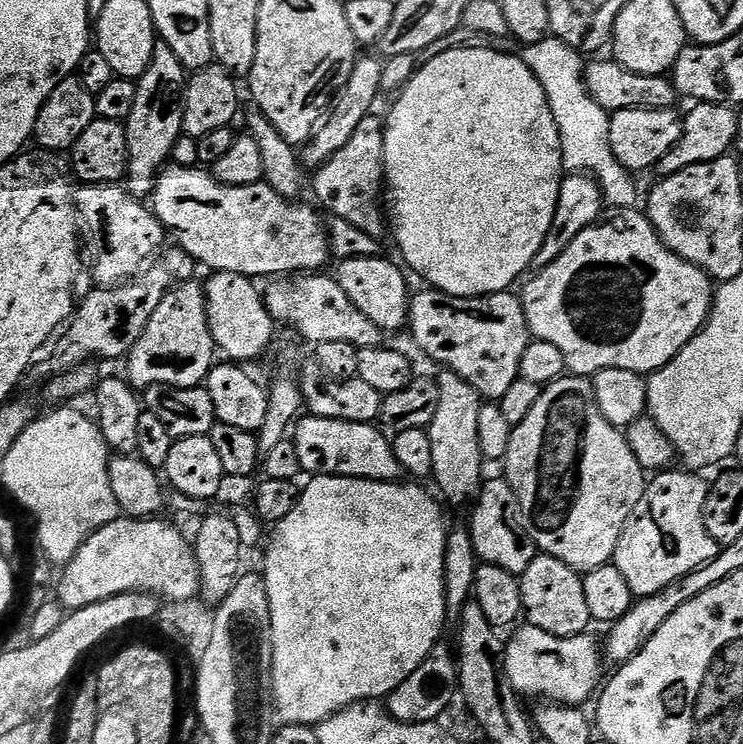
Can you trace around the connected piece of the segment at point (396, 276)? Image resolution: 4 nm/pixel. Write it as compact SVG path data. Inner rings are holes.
M371 256L341 260L335 265L334 278L342 290L346 290L346 298L350 298L350 302L354 302L354 306L358 306L358 310L362 310L362 314L374 322L374 326L378 326L385 334L391 334L407 325L410 291L408 292L408 280L404 277L405 269L399 263L391 264L384 259Z

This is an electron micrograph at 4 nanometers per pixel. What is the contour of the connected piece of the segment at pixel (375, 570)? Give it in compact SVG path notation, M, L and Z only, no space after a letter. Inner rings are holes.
M313 475L308 485L303 485L294 510L286 514L271 529L272 541L264 556L264 585L270 602L270 639L272 642L272 690L270 693L274 712L281 716L284 724L321 724L343 708L361 702L376 702L386 698L430 654L430 650L441 643L440 631L446 625L444 611L444 546L448 543L448 532L444 528L444 516L440 508L423 492L416 482L389 482L387 480L359 480L356 476Z

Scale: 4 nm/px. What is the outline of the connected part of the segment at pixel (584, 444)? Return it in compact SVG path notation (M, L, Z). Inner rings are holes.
M565 374L554 383L543 385L530 414L513 427L502 467L508 471L506 479L516 491L518 520L524 533L543 555L558 558L581 574L615 557L618 538L646 487L646 473L631 453L627 435L602 418L591 379L575 374Z

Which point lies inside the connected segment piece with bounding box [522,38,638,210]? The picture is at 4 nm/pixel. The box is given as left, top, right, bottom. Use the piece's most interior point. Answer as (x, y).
(584, 127)

